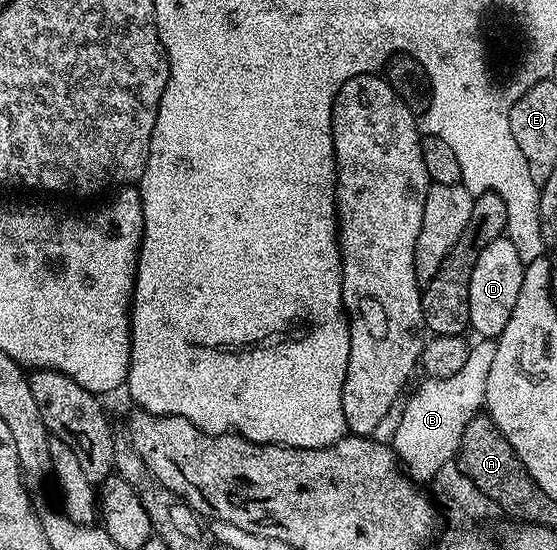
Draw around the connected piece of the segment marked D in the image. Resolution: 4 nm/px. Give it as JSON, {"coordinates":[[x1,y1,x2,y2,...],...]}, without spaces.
{"coordinates":[[507,236,489,242,480,251,479,260,471,274,471,289,468,290,468,316,470,329,482,339,496,339,511,318,519,289,523,282,525,267,515,244]]}

